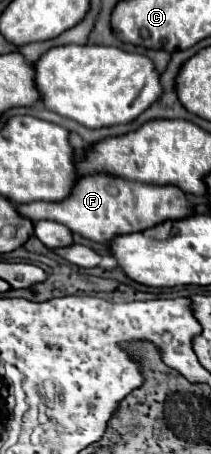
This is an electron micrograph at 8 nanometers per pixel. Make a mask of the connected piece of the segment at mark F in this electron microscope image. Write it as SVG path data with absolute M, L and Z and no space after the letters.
M83 176L75 182L71 194L59 202L17 204L17 212L33 222L53 220L95 242L109 242L117 234L139 232L163 220L177 220L191 214L191 204L177 186L155 186L125 182L111 176Z

